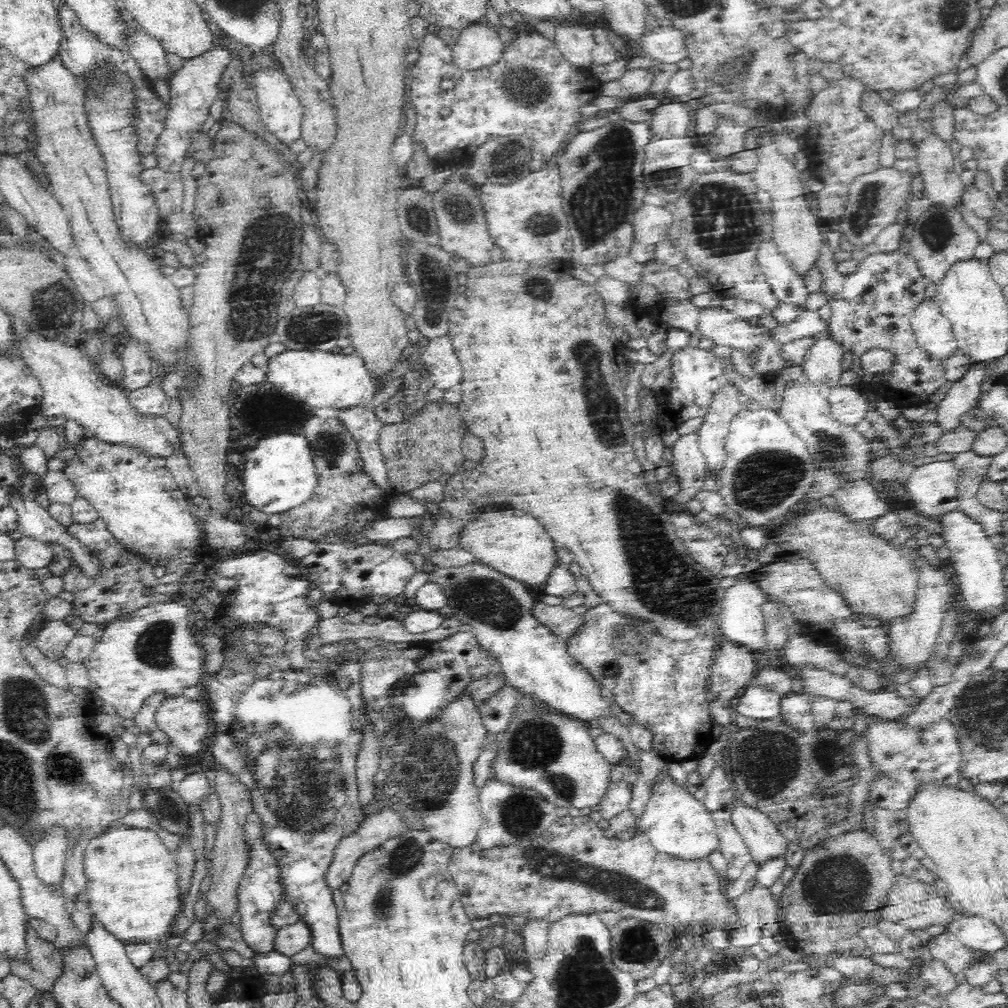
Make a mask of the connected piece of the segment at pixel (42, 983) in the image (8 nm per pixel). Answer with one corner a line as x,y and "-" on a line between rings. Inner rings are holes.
29,924
26,939
30,947
30,960
10,962
11,974
25,980
38,991
50,993
54,990
56,980
64,974
62,954
56,950
53,942
42,940

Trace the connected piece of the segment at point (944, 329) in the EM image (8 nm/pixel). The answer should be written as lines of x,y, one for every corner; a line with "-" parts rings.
926,300
912,314
911,324
916,343
930,359
943,362
959,348
952,324
944,317
934,300

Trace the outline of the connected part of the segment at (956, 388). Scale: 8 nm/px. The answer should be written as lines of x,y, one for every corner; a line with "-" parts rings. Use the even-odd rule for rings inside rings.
977,364
970,365
960,382
956,382
938,406
938,417
934,422
942,432
952,432
962,425
962,416
971,412
980,398
980,386
986,372

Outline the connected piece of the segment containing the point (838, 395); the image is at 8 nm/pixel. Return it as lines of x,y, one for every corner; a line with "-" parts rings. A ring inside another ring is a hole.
838,385
831,387
827,402
830,404
834,420
848,427
858,424
870,409
859,386

